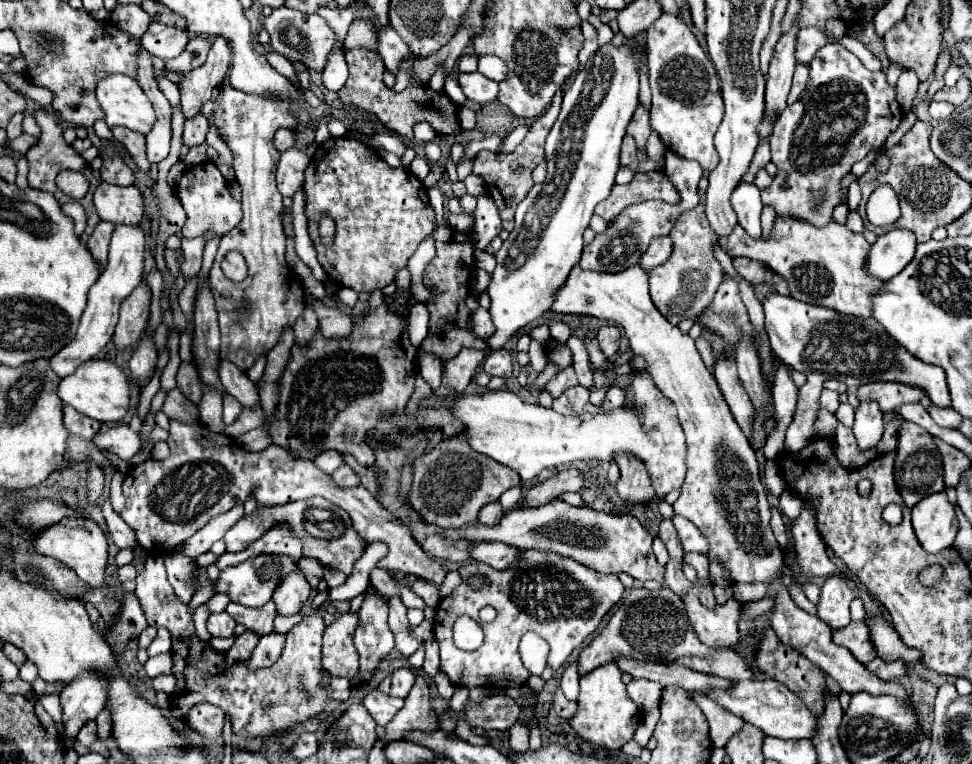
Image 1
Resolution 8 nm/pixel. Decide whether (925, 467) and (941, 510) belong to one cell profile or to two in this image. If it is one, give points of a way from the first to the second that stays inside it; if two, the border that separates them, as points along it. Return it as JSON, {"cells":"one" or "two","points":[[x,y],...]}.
{"cells":"two","points":[[911,508],[914,505],[917,505],[918,501],[921,501],[922,499],[924,499],[924,497],[929,497],[934,493],[945,491]]}

